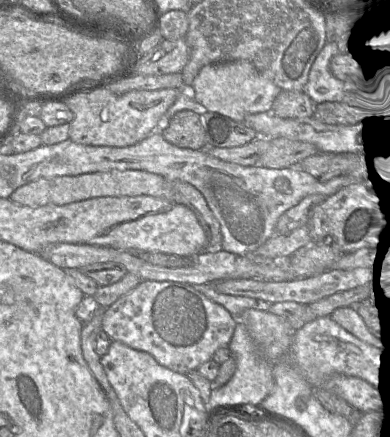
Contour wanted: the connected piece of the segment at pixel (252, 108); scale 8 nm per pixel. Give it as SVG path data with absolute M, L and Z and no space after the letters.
M236 60L204 66L195 77L192 87L195 100L208 111L243 122L250 114L269 112L282 89L263 75L251 62Z

